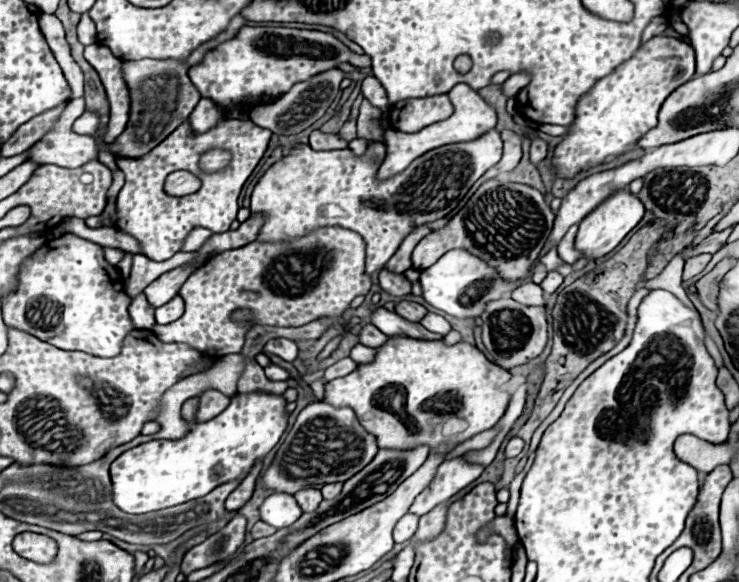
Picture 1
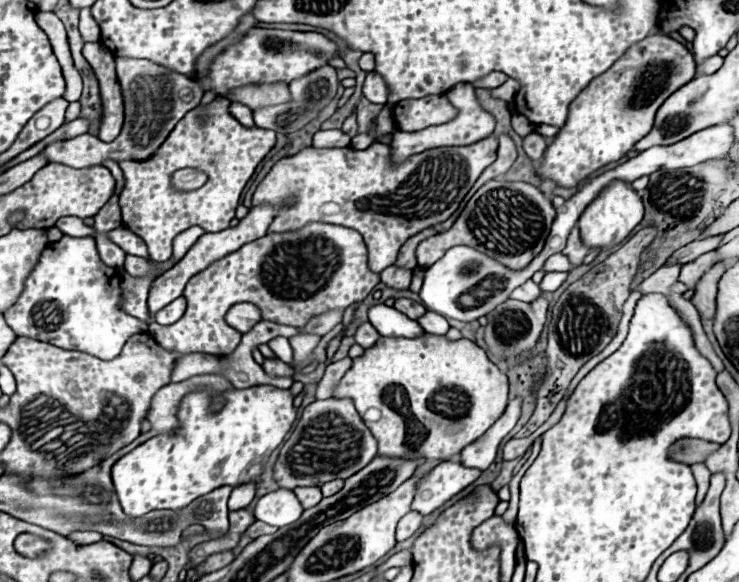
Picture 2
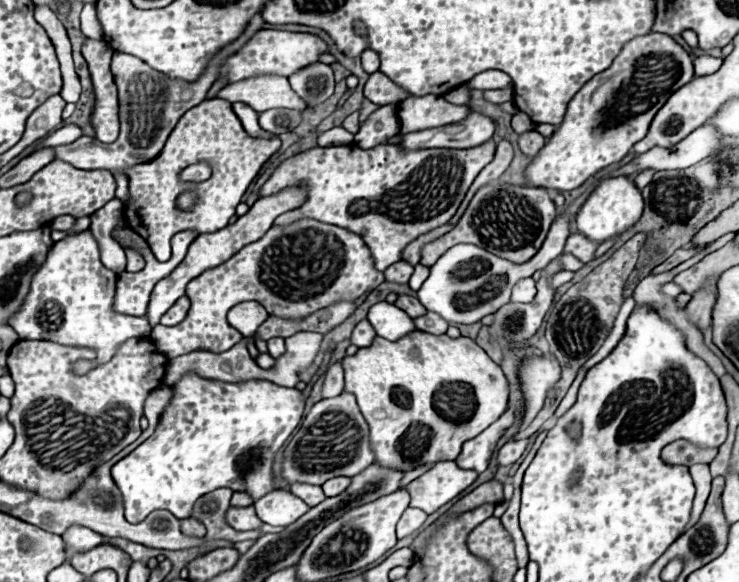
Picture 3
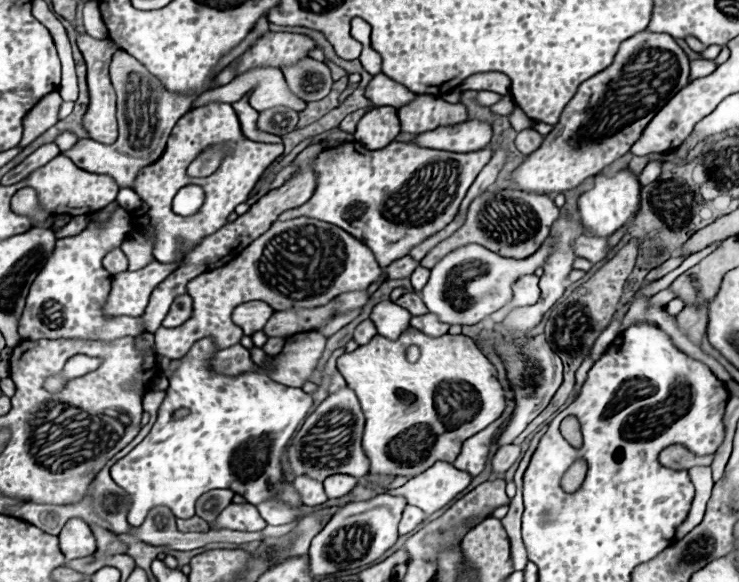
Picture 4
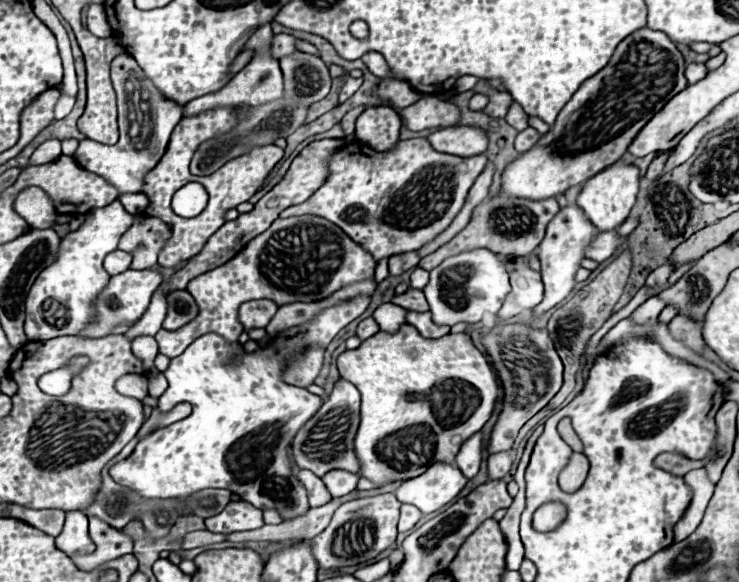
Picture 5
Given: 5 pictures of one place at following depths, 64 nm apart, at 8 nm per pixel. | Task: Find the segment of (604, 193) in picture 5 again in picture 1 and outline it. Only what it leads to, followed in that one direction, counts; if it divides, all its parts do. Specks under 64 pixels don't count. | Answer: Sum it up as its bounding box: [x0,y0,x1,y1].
[576,188,644,260]

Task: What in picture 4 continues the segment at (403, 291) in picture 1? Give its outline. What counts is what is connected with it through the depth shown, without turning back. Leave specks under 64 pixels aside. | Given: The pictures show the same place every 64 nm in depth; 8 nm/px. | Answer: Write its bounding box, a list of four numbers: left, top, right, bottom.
[386,256,418,280]

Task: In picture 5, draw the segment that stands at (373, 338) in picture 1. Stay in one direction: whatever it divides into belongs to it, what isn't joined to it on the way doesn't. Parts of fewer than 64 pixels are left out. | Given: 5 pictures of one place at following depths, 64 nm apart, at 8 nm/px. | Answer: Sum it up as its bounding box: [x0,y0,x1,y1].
[356,318,380,340]

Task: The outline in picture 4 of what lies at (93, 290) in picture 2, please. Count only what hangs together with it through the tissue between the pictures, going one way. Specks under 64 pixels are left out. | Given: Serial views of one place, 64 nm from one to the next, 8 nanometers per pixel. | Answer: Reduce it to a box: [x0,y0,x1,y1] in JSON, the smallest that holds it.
[18,208,146,342]

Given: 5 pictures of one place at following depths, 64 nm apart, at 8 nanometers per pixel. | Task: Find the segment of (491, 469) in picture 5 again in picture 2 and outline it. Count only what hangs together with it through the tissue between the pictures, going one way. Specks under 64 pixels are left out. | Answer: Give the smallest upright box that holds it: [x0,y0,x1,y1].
[502,438,532,460]

